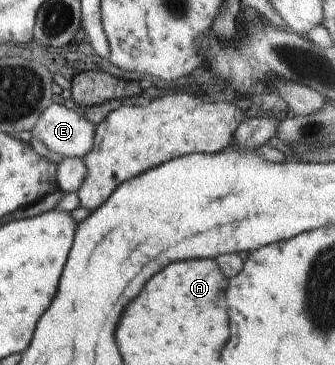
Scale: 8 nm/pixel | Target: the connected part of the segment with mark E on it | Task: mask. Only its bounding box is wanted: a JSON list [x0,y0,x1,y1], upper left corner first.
[33,102,96,158]

